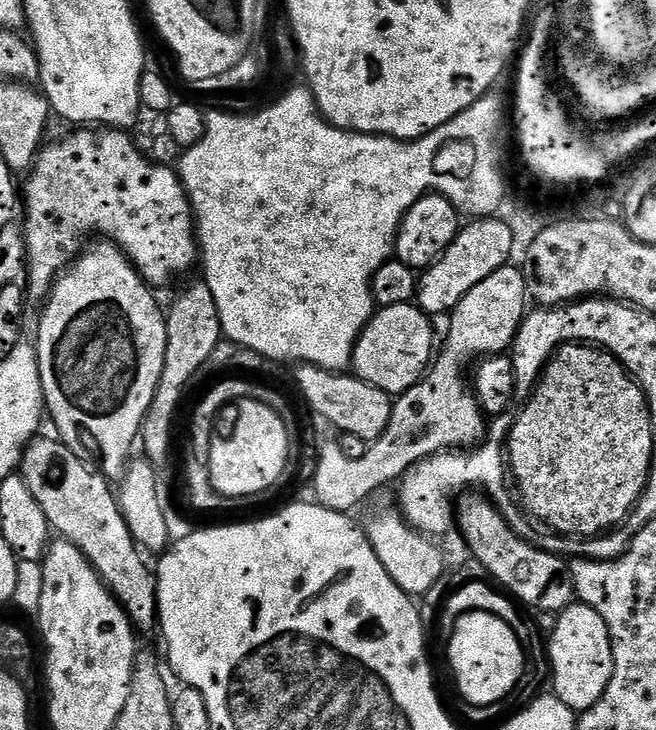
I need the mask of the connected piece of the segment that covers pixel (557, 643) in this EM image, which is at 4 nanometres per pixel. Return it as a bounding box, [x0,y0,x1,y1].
[546,602,614,714]

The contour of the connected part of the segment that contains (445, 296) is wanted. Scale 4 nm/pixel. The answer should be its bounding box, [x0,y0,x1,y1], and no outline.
[415,218,512,318]

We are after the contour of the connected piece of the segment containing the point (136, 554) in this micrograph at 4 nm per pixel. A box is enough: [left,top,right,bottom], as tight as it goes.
[19,435,158,633]

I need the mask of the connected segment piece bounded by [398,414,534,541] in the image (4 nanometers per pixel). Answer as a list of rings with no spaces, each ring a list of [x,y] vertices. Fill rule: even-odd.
[[[505,414],[491,421],[487,437],[471,450],[439,452],[413,465],[399,481],[398,508],[403,518],[417,532],[429,538],[441,538],[454,528],[454,501],[469,490],[483,490],[488,499],[504,516],[504,520],[524,540],[531,541],[533,521],[518,503],[510,483],[510,469],[506,463],[506,441],[512,430],[513,417]]]

